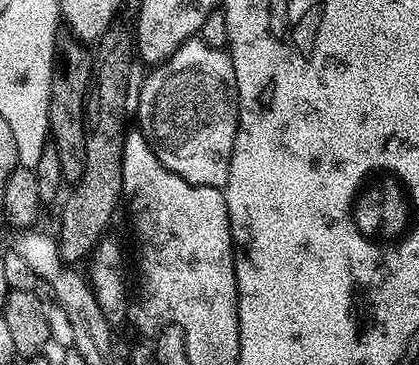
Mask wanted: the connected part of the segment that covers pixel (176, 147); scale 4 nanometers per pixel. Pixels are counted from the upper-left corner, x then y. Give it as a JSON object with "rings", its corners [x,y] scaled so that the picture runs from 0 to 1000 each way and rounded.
{"rings":[[[463,99],[353,200],[327,258],[325,353],[334,356],[370,427],[408,471],[422,474],[461,507],[532,515],[547,501],[551,427],[566,370],[566,222],[544,145],[537,137],[494,132],[477,101]]]}

